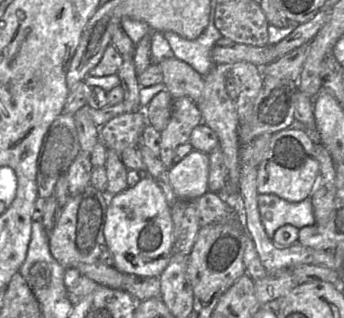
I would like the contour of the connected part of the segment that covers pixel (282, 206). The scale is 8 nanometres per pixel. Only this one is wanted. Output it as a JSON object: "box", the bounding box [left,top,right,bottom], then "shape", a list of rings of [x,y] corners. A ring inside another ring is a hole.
{"box":[257,193,315,239],"shape":[[[258,193],[257,203],[261,223],[270,239],[283,225],[288,224],[300,229],[315,223],[310,197],[290,202],[274,194]]]}

